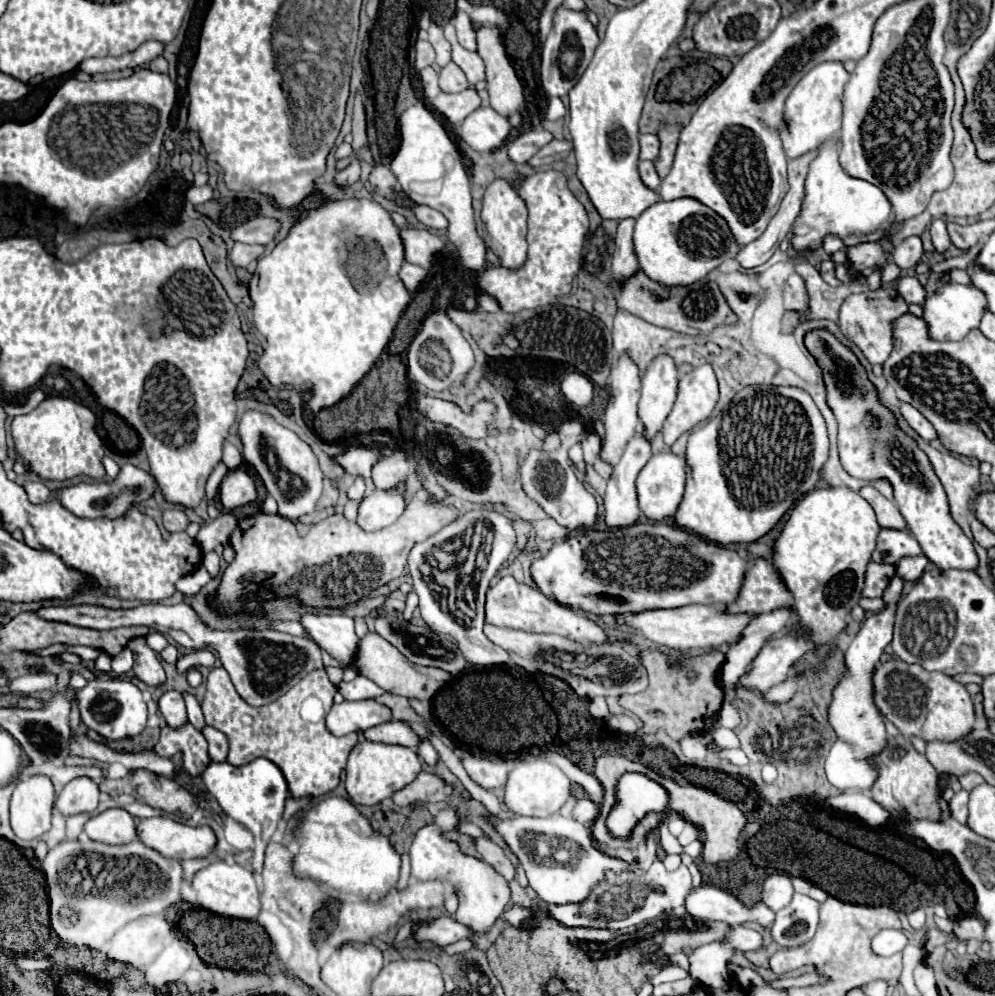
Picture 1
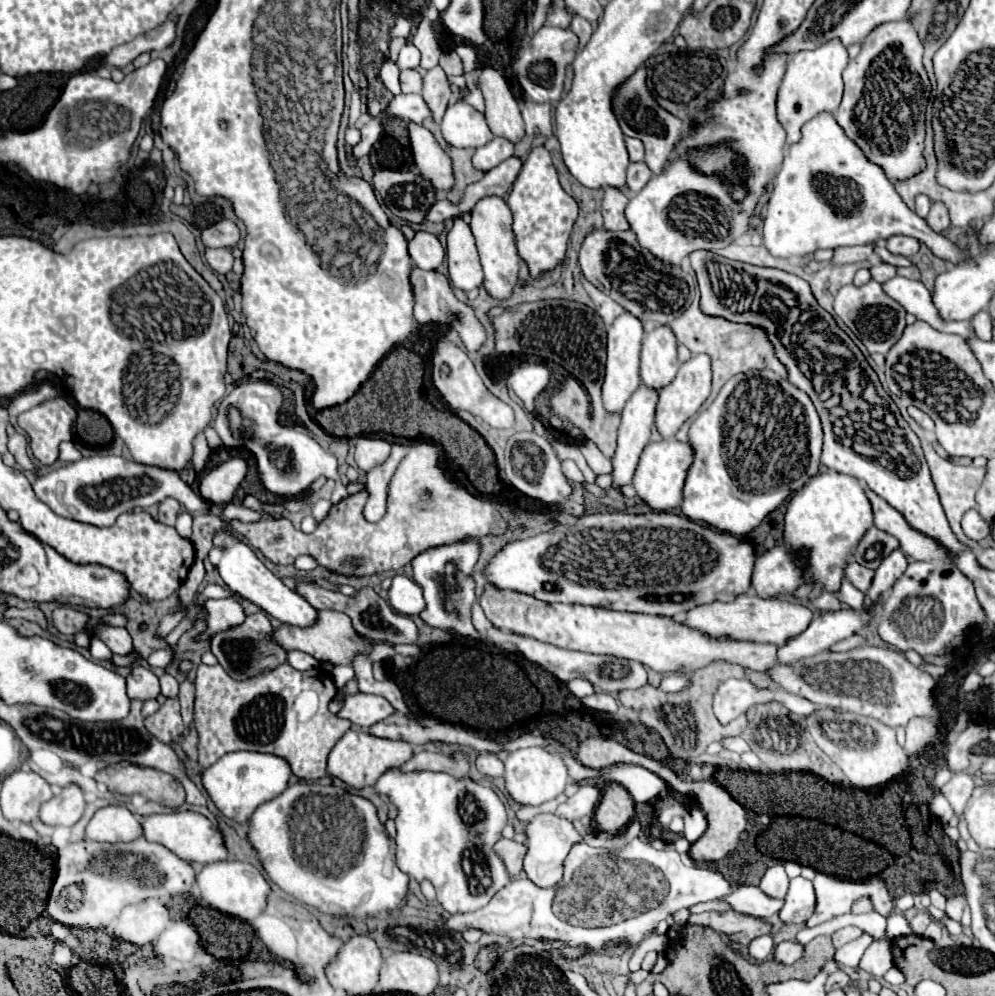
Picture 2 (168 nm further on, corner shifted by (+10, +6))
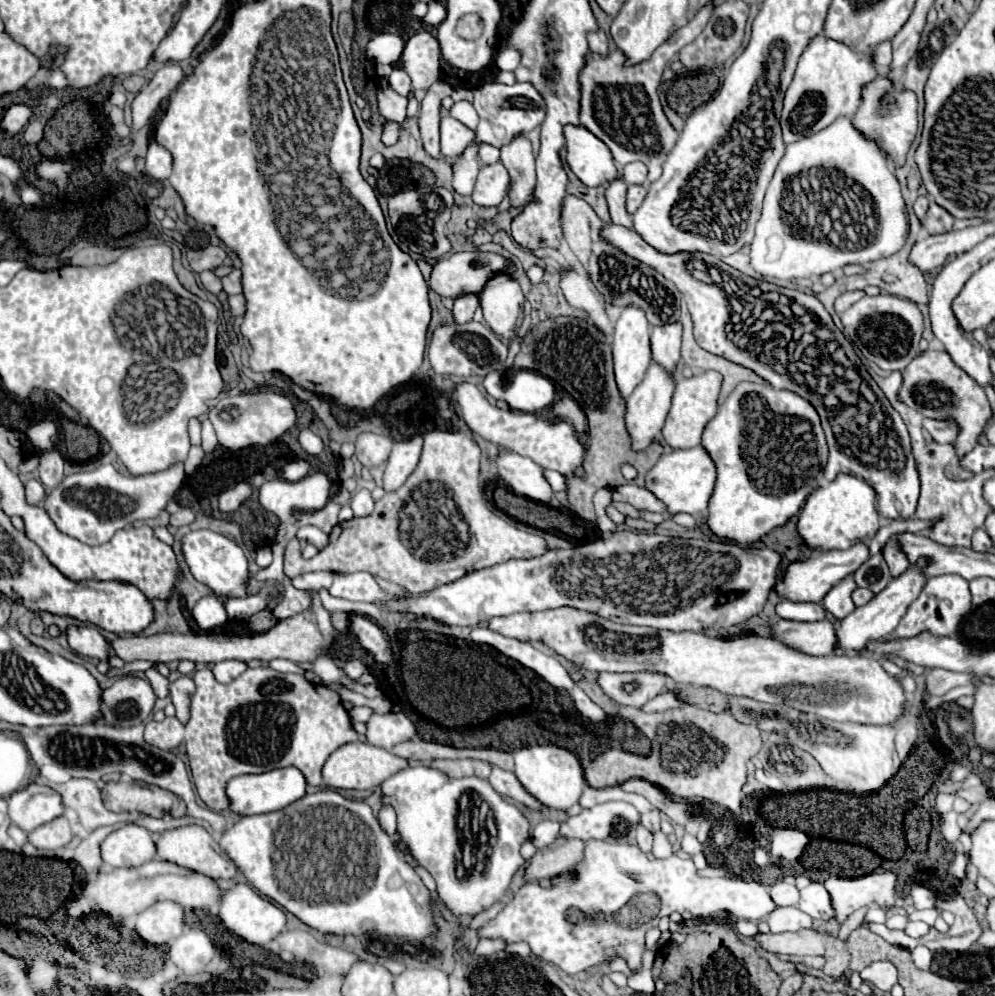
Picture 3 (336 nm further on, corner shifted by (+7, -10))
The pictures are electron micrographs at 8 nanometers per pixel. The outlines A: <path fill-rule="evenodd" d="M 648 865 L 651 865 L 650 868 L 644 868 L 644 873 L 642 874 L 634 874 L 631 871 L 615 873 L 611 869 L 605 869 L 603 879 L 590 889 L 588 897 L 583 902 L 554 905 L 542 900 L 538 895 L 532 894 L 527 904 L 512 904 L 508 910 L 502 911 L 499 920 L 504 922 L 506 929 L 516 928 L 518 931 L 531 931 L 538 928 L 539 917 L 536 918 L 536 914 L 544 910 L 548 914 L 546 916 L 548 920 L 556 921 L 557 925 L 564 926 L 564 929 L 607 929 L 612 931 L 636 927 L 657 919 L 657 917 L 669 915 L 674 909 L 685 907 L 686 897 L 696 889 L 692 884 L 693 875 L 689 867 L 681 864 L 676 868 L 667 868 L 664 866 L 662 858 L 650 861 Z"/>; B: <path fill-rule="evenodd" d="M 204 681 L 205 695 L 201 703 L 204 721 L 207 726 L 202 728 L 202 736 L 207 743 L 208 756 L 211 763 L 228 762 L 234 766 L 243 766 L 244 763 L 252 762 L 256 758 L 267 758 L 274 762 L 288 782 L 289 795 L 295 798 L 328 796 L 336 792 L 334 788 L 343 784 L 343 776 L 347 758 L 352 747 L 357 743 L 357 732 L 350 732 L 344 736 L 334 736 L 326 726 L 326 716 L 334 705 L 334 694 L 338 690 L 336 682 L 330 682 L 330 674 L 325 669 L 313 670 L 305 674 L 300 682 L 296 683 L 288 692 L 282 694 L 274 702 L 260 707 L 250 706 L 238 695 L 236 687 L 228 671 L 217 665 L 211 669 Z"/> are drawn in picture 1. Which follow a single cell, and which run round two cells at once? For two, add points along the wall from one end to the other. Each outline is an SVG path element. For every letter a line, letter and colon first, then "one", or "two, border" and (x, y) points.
A: one
B: two, border (207, 725), (209, 724), (218, 729), (227, 739), (226, 760)

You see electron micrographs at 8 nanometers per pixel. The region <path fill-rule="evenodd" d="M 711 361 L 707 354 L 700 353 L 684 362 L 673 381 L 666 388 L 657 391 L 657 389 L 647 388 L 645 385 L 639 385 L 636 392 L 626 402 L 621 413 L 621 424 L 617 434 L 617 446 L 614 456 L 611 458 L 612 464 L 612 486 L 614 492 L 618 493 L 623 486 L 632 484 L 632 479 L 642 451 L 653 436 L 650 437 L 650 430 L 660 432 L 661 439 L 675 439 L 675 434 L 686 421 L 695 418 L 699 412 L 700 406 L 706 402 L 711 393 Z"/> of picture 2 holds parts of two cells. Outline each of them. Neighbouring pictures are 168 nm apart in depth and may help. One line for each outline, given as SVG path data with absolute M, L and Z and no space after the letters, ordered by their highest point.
M700 353L690 358L688 362L684 362L673 381L666 388L659 391L659 399L655 411L654 430L660 432L661 439L675 439L675 434L686 421L695 418L699 412L700 406L706 402L711 393L711 361L707 354Z
M639 385L636 392L626 402L621 413L621 424L617 434L617 446L614 456L611 458L612 464L612 486L614 492L618 493L623 486L632 484L632 479L642 451L653 436L650 437L650 430L654 432L655 411L659 399L659 391L653 388L647 388L645 385Z

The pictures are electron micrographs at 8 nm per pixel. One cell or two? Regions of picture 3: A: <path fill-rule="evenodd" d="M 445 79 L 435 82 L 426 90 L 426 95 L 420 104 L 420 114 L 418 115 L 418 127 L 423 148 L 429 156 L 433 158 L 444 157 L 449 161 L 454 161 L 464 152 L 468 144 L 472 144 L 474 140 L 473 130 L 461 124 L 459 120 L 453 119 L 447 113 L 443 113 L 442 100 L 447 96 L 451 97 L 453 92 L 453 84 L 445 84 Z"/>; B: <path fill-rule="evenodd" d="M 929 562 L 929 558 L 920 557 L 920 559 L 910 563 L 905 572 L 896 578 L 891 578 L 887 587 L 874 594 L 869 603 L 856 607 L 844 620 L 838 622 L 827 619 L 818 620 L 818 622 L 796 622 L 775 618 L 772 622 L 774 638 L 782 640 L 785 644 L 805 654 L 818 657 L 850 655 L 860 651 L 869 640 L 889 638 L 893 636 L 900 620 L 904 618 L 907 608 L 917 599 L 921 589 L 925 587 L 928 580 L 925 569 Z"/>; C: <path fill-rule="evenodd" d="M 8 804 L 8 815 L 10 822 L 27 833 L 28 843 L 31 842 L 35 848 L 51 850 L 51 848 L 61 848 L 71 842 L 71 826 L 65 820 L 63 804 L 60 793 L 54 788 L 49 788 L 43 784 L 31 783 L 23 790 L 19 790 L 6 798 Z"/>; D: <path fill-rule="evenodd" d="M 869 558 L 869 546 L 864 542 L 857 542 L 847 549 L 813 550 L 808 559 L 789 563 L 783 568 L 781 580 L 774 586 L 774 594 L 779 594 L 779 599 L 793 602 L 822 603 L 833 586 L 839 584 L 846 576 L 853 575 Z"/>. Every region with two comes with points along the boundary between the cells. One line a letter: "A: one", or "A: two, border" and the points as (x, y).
A: two, border (442, 114), (439, 118), (439, 152), (442, 156)
B: two, border (837, 622), (835, 625), (837, 644), (833, 651), (834, 654)
C: two, border (61, 816), (55, 817), (27, 833)
D: one

